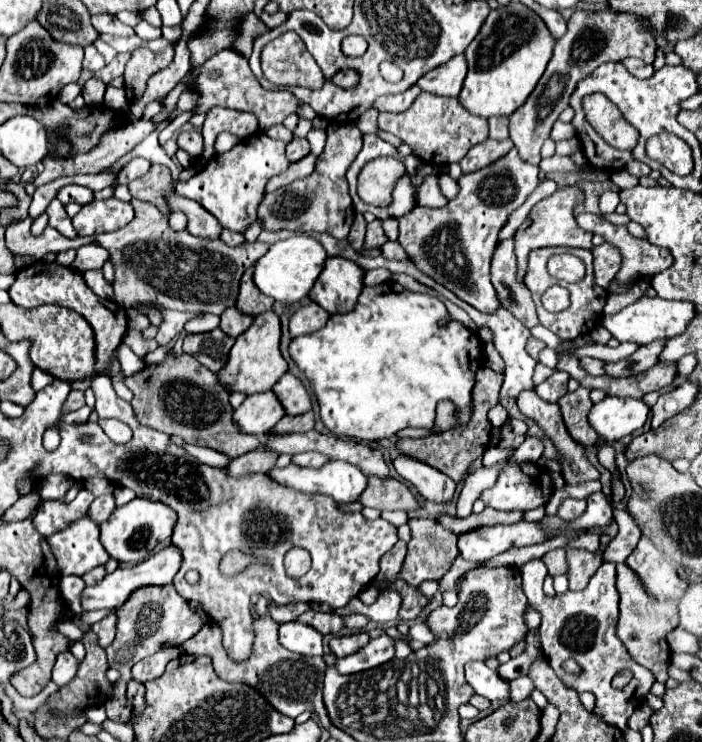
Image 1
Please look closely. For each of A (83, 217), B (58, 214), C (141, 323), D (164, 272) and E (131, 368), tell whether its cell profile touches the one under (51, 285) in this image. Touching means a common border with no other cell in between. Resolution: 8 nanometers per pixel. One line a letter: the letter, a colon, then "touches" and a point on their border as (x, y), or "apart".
A: apart
B: apart
C: touches (127, 318)
D: touches (119, 304)
E: touches (117, 348)

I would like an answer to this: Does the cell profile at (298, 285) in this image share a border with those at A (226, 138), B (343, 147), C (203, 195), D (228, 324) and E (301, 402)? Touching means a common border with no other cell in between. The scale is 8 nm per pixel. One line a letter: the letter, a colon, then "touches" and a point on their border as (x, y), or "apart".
A: apart
B: touches (302, 233)
C: apart
D: apart
E: apart

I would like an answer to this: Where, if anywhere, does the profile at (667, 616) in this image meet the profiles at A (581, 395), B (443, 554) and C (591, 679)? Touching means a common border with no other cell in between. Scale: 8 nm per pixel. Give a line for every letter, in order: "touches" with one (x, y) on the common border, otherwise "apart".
A: apart
B: apart
C: touches (618, 636)

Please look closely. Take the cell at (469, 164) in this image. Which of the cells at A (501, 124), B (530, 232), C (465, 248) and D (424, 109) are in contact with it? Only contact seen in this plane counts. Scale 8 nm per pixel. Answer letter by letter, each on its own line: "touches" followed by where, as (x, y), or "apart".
A: touches (498, 139)
B: apart
C: touches (489, 164)
D: touches (471, 147)

